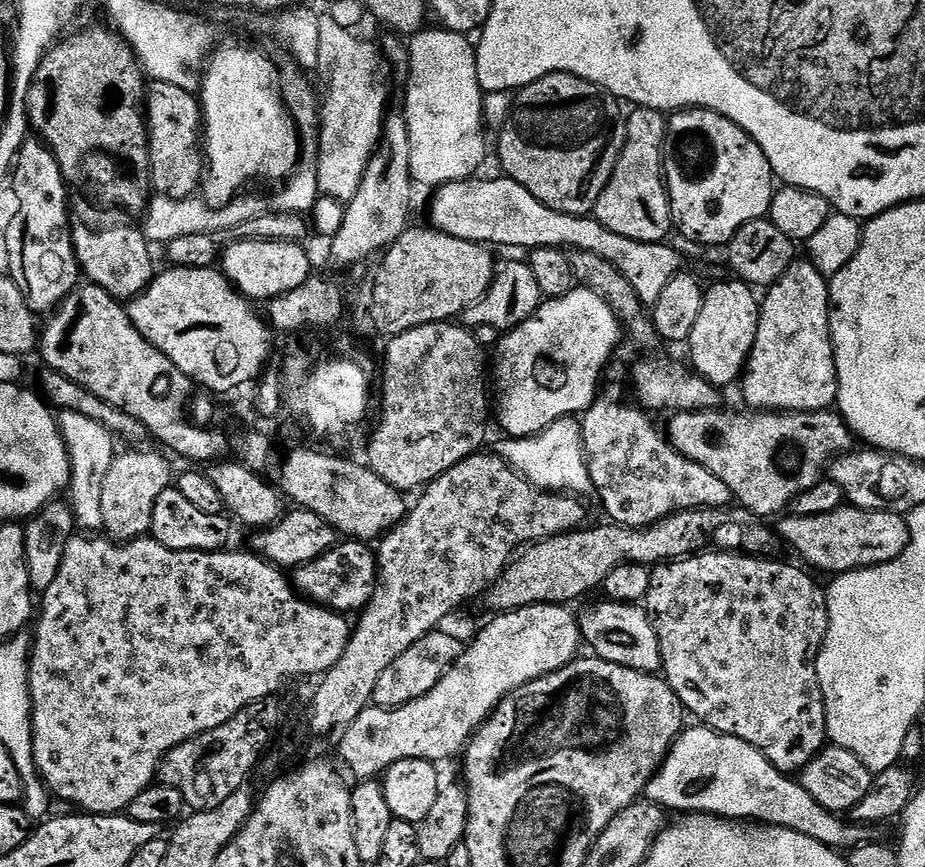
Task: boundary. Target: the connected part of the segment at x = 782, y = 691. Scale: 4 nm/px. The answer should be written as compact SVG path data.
M706 550L701 554L689 556L683 560L665 562L652 572L652 581L646 601L646 611L652 618L652 625L658 634L660 643L660 667L663 679L678 694L681 704L689 713L697 716L701 725L712 728L727 736L742 738L742 742L750 742L750 746L758 749L780 772L799 774L815 756L820 755L829 743L830 737L826 726L826 710L824 695L818 682L816 659L820 647L824 645L828 629L828 598L823 587L819 588L803 567L795 568L792 564L779 564L776 558L745 556L739 552L722 552Z

